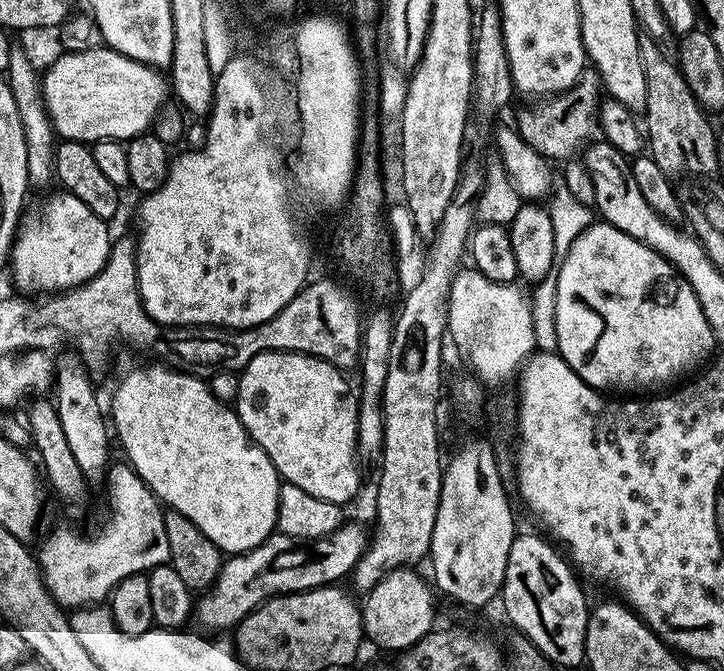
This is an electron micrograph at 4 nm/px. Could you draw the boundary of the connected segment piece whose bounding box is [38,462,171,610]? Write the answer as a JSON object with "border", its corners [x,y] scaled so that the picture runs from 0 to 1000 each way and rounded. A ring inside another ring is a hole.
{"border":[[[156,690],[148,702],[146,732],[149,730],[149,776],[140,784],[138,793],[128,799],[115,799],[99,787],[77,787],[72,799],[61,805],[52,821],[52,839],[61,854],[61,875],[72,893],[90,909],[104,909],[137,902],[151,893],[157,875],[155,858],[155,817],[204,817],[210,829],[232,832],[236,826],[231,812],[229,784],[227,782],[228,759],[211,733],[196,718],[196,712],[175,690]]]}

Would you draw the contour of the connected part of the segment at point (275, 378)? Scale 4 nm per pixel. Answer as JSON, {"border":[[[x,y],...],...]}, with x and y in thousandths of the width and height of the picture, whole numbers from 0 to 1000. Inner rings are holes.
{"border":[[[363,525],[356,528],[356,534],[351,534],[351,539],[345,539],[330,556],[331,574],[329,575],[329,587],[323,598],[323,613],[330,620],[334,635],[343,642],[349,659],[373,683],[373,689],[378,689],[383,703],[396,720],[412,724],[417,730],[423,730],[423,736],[434,736],[434,742],[445,742],[450,748],[461,748],[471,754],[479,753],[479,745],[486,745],[492,739],[492,732],[497,727],[497,703],[492,699],[494,693],[494,681],[492,678],[492,617],[494,613],[494,596],[481,580],[481,572],[475,568],[477,556],[471,550],[464,548],[459,542],[453,542],[449,537],[442,537],[436,531],[420,531],[416,525]]]}

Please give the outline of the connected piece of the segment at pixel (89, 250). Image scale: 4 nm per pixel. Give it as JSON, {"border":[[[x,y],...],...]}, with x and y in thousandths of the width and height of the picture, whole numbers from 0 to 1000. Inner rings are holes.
{"border":[[[87,283],[77,288],[61,304],[52,323],[35,320],[25,340],[25,350],[14,377],[14,401],[29,437],[33,438],[81,438],[97,429],[109,429],[124,414],[130,414],[144,401],[155,358],[149,352],[151,335],[135,319],[130,319],[115,301],[108,301],[102,289]]]}

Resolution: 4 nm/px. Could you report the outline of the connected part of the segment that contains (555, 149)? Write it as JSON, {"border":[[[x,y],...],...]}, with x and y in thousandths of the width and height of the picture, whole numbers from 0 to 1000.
{"border":[[[808,104],[793,130],[733,154],[738,156],[724,162],[713,182],[714,197],[729,218],[736,218],[738,224],[749,230],[754,238],[783,240],[794,234],[808,219],[811,210],[825,201],[830,148],[831,127],[827,109],[822,104]]]}

